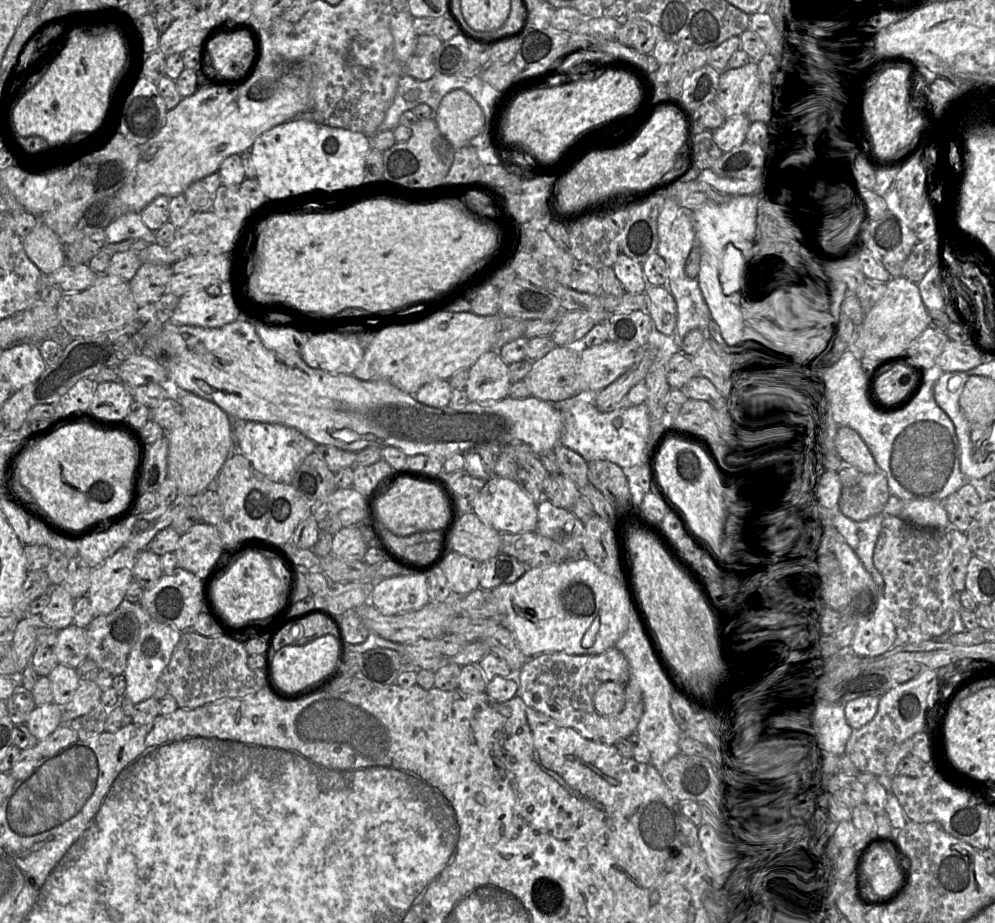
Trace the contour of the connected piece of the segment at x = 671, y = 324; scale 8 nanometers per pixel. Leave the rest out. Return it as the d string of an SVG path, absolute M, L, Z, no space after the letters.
M648 286L649 316L654 329L665 336L674 334L677 324L677 306L666 286Z

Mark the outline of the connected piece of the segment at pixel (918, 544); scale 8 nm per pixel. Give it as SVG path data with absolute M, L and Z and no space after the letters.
M888 517L874 549L873 564L883 578L885 606L893 615L896 631L894 646L919 643L944 634L952 625L956 611L960 613L959 595L965 590L967 566L973 556L965 533L952 528L920 528L900 517Z

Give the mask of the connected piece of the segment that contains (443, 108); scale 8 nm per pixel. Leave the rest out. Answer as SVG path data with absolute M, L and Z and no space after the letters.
M463 90L446 94L433 116L442 135L455 150L469 145L484 130L485 117L479 104Z

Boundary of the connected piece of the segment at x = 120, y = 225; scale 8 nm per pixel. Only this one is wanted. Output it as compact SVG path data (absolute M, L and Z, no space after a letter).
M123 213L115 218L103 231L103 242L119 243L128 239L142 239L155 242L155 232L143 222L139 213Z

